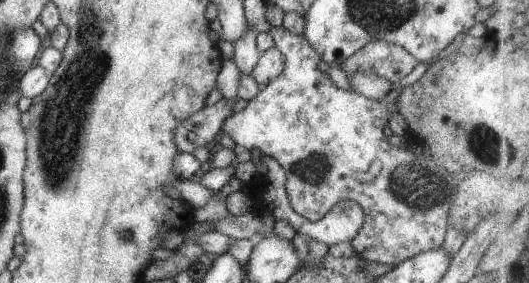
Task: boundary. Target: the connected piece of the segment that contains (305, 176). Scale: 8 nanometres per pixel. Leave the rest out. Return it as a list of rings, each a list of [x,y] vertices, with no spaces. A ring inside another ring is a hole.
[[[269,27],[268,33],[271,33],[274,47],[285,57],[285,67],[280,75],[277,75],[273,81],[263,87],[263,91],[259,91],[251,101],[247,101],[247,105],[241,111],[229,114],[222,121],[218,135],[219,138],[221,134],[229,135],[240,150],[245,148],[254,154],[267,155],[267,157],[273,158],[281,166],[281,169],[285,171],[285,189],[293,211],[305,219],[317,220],[323,217],[338,201],[352,201],[353,203],[357,203],[363,212],[363,225],[357,231],[357,235],[349,241],[349,245],[352,247],[355,255],[359,259],[363,259],[363,261],[379,263],[379,265],[395,266],[401,263],[401,261],[405,261],[408,257],[440,247],[446,228],[448,227],[449,207],[451,207],[453,197],[455,197],[454,183],[447,180],[446,176],[436,168],[436,162],[429,155],[411,153],[409,149],[406,149],[405,145],[393,146],[383,135],[383,126],[387,124],[386,120],[390,118],[389,115],[397,112],[395,99],[401,93],[401,89],[391,89],[382,100],[371,100],[353,91],[337,89],[337,87],[333,86],[333,83],[331,83],[325,72],[321,73],[317,71],[316,64],[319,63],[320,59],[303,37],[292,35],[285,29],[281,29],[281,27]]]

